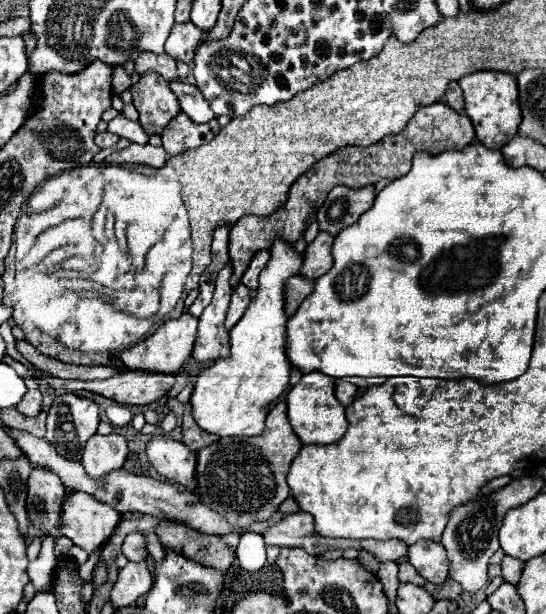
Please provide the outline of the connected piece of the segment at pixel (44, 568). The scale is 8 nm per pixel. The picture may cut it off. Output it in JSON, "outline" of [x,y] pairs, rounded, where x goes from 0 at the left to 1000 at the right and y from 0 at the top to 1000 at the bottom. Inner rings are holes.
{"outline":[[[84,871],[77,881],[73,904],[62,914],[55,914],[55,920],[51,920],[51,940],[66,963],[77,963],[95,946],[95,930],[103,923],[99,891],[103,891],[103,875]]]}

